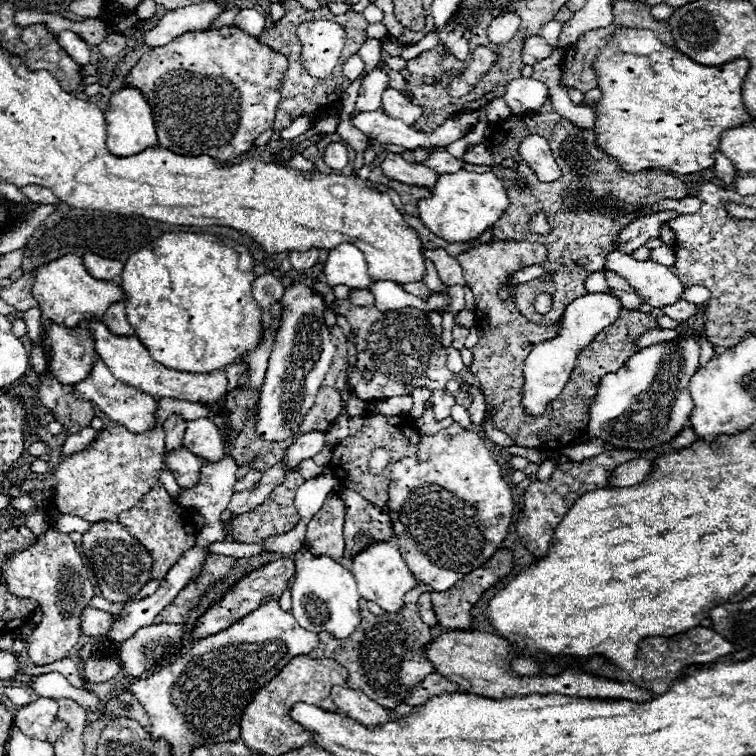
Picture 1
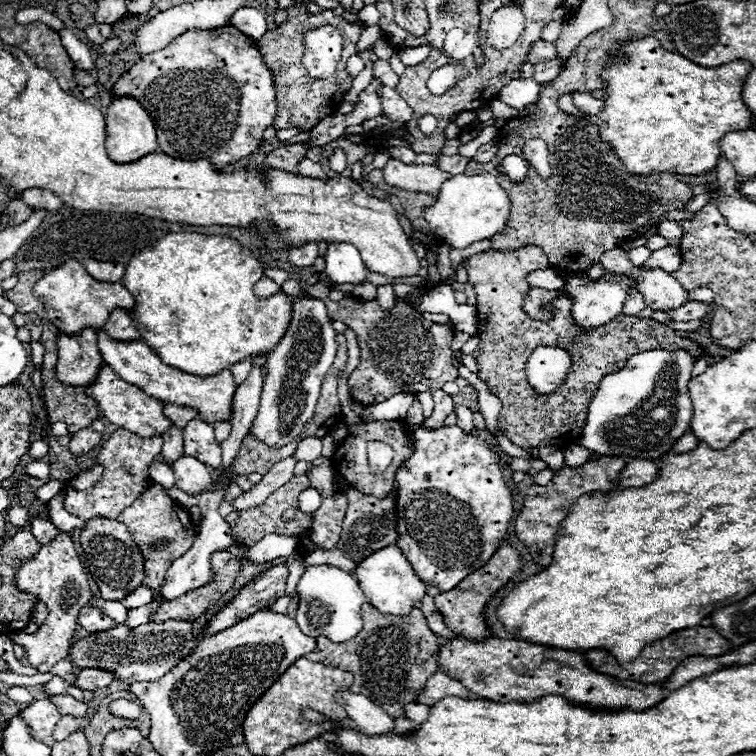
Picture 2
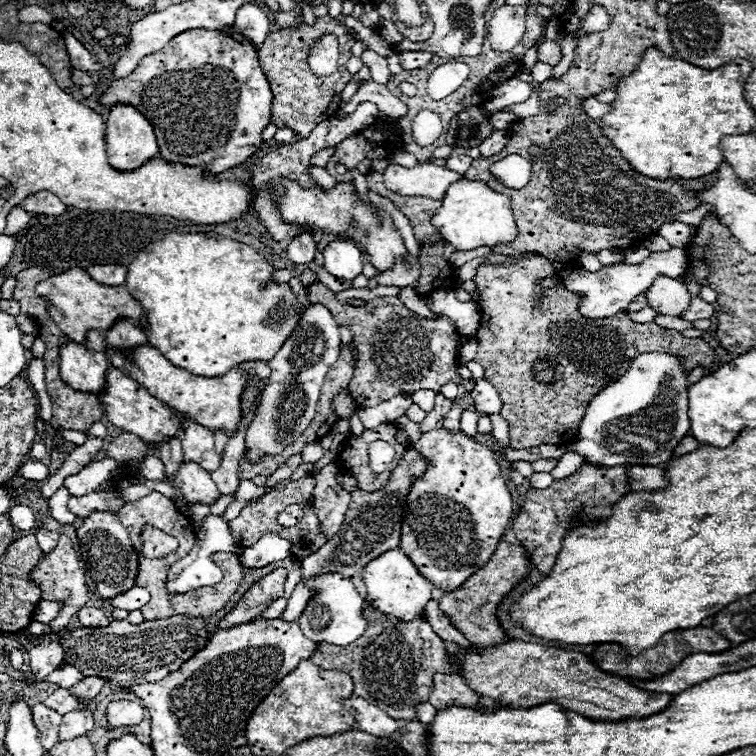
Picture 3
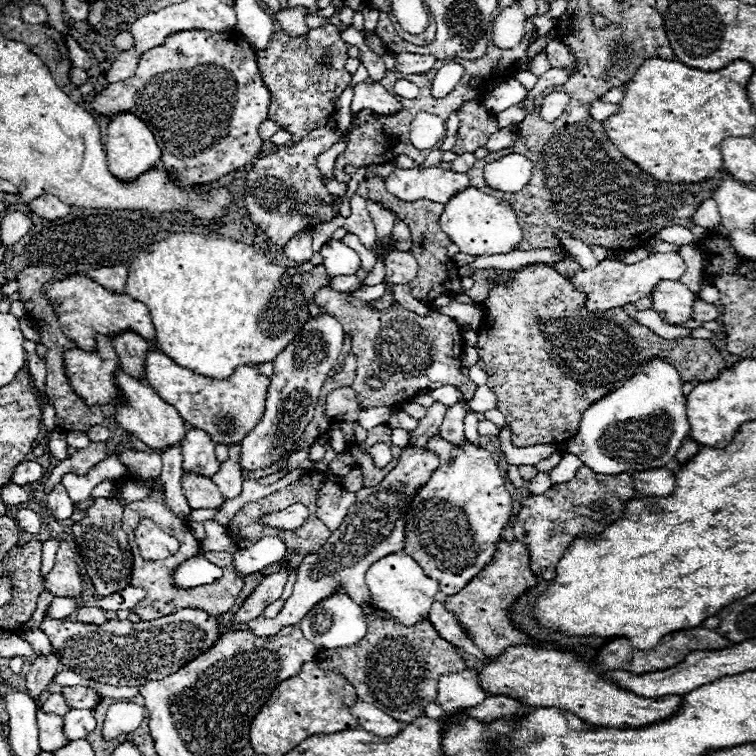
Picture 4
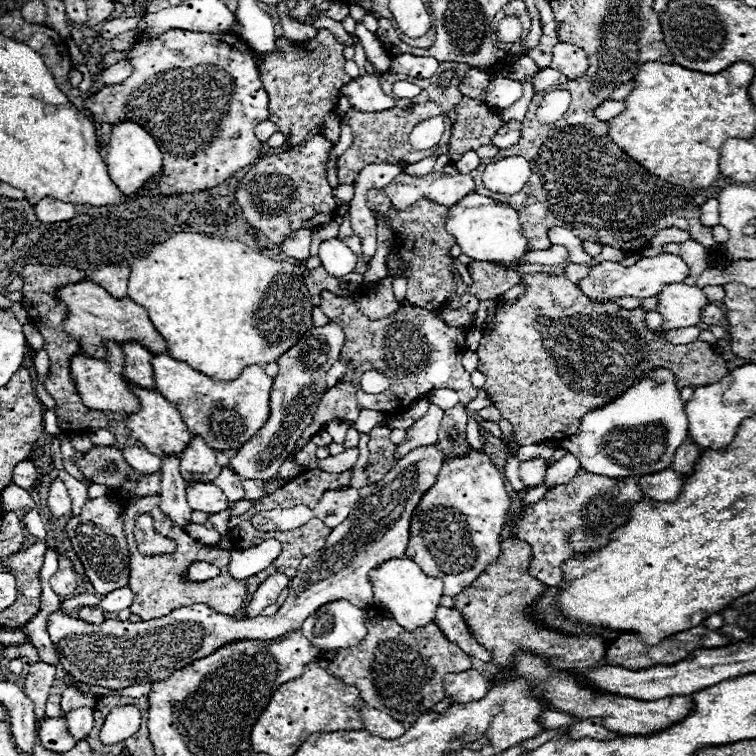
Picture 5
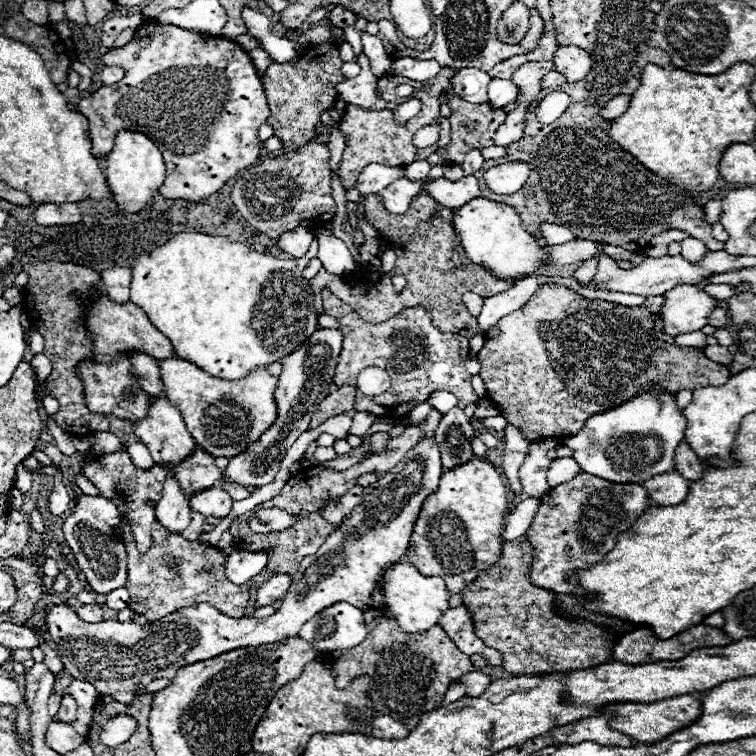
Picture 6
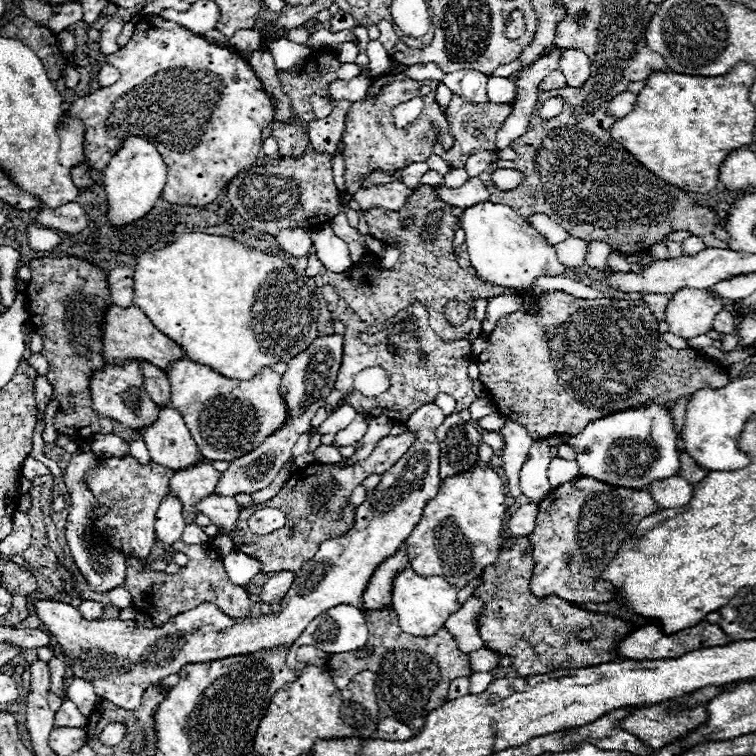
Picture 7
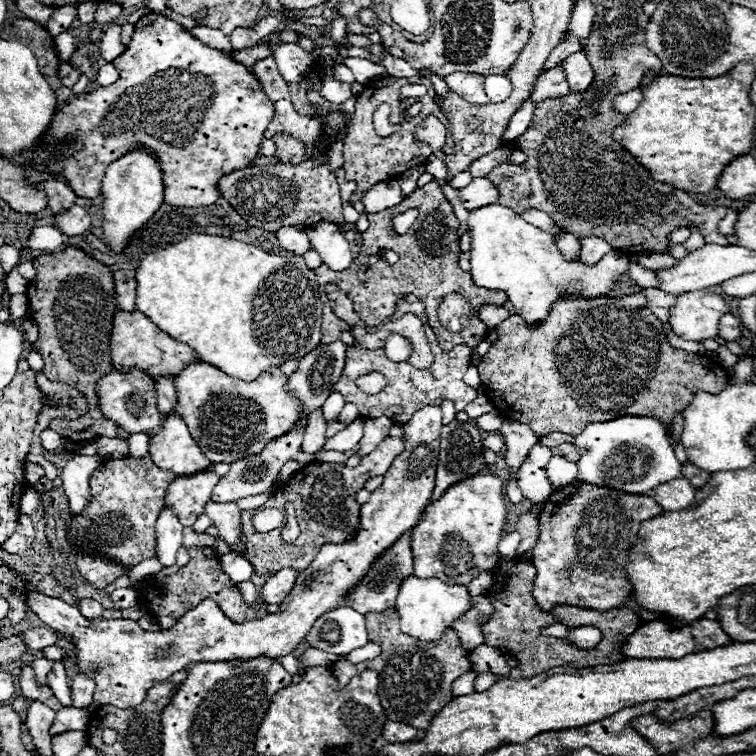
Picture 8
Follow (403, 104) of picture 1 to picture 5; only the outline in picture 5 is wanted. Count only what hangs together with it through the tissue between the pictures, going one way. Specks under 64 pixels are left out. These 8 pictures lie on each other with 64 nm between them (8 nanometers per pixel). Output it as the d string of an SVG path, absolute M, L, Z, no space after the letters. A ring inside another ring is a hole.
M364 74L342 88L342 94L350 98L352 108L360 112L384 112L396 106L396 100L386 96L374 74Z

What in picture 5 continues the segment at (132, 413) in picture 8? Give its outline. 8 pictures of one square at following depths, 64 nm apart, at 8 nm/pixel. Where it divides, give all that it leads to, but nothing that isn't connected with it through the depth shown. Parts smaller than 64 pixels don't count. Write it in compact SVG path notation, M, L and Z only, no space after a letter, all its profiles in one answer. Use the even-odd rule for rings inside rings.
M106 342L108 356L104 360L88 358L88 356L74 356L70 360L70 376L74 376L74 384L78 384L78 394L82 396L82 404L94 410L112 410L120 414L132 414L138 410L138 398L132 394L130 386L124 382L122 368L124 368L124 354L116 342Z

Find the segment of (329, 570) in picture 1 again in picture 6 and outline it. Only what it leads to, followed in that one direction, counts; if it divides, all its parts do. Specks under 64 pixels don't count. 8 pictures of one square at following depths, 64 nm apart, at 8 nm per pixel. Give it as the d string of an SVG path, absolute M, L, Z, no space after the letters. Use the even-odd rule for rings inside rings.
M348 602L332 604L330 608L318 612L318 616L310 618L302 626L300 636L312 642L320 652L354 648L368 634L362 614L362 610Z

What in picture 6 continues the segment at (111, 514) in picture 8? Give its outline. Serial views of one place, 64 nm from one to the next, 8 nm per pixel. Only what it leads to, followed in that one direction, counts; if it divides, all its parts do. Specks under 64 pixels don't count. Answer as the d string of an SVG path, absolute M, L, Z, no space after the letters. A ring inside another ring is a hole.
M114 452L114 454L92 454L90 462L84 464L82 468L82 476L88 478L96 488L100 488L100 496L110 498L120 514L122 514L122 526L130 524L132 534L134 534L134 542L138 546L138 550L144 554L150 550L150 546L154 544L152 534L150 534L150 526L156 520L154 516L154 508L146 506L146 500L160 500L162 498L162 488L164 488L164 478L166 478L166 470L162 466L154 466L150 470L140 470L132 464L130 456L126 452Z

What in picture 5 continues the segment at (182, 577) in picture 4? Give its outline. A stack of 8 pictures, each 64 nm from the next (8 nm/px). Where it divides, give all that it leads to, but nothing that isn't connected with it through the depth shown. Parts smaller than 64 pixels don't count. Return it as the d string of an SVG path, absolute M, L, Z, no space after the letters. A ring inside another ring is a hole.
M194 562L186 568L186 580L190 582L202 582L202 580L212 580L218 576L220 570L208 562Z

